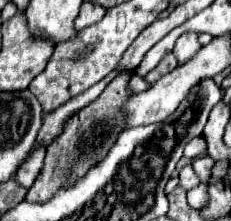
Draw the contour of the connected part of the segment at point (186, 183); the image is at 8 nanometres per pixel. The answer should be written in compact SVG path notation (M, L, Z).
M184 166L182 172L180 172L180 188L184 188L184 192L196 188L200 182L198 182L198 176L194 174L192 166Z

